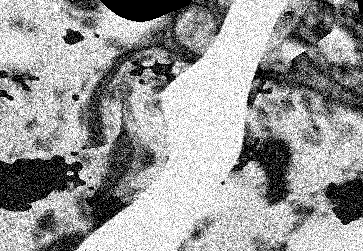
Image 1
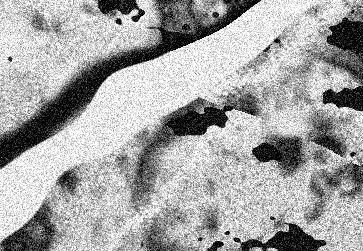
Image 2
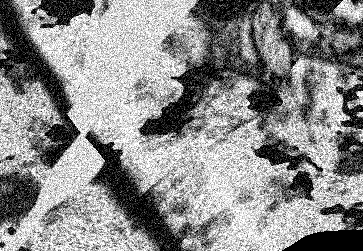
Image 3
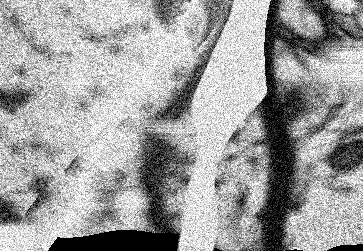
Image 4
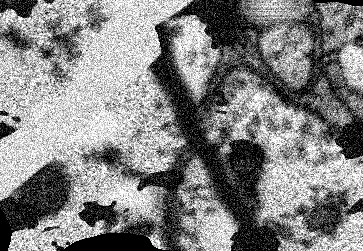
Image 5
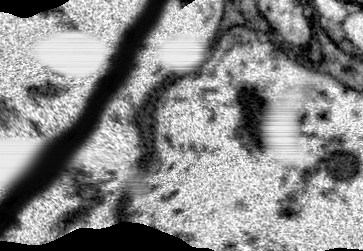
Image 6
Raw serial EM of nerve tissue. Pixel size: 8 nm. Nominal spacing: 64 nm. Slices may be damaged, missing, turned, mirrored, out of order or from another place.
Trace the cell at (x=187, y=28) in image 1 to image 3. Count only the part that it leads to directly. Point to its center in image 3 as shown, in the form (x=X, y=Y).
(x=267, y=28)

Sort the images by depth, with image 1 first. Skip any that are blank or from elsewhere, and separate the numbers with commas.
1, 5, 2, 6, 4, 3

